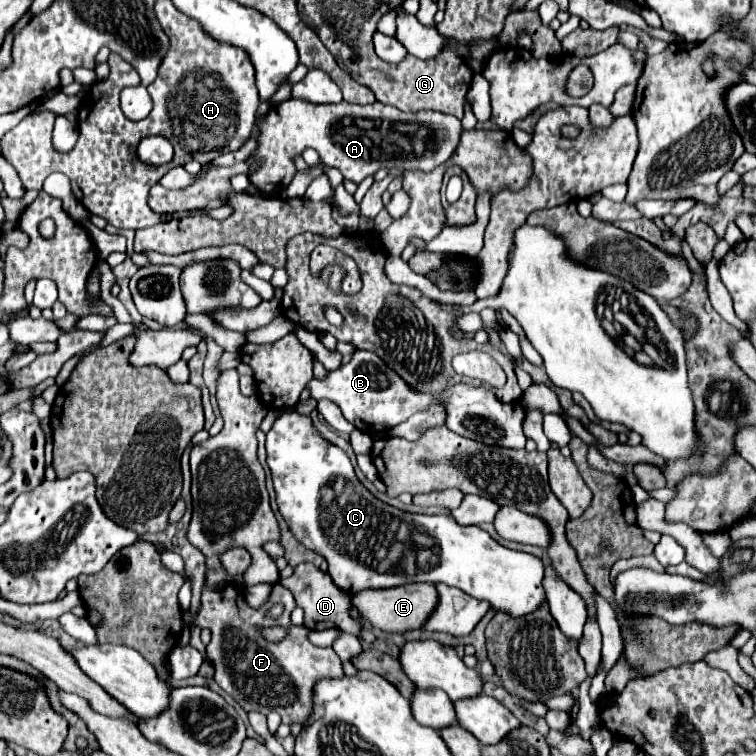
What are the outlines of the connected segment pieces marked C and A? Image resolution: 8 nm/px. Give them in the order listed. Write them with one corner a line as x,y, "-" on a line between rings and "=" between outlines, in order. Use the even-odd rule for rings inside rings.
284,411
278,415
270,433
266,435
266,451
266,463
274,479
278,511
288,523
290,533
306,549
312,549
326,559
334,585
350,599
364,589
388,589
426,581
454,585
468,595
490,601
492,607
506,611
512,617
528,615
546,601
542,589
544,563
538,557
506,549
480,527
458,525
452,515
406,513
388,503
382,503
358,481
348,455
322,437
310,415
300,415
298,411
=
288,99
282,101
282,105
272,107
262,119
260,145
254,155
260,157
264,165
250,175
250,181
264,195
280,193
296,175
294,159
308,147
320,153
324,165
340,169
342,175
354,183
360,183
382,167
392,171
408,171
414,167
428,171
450,159
458,147
460,133
460,119
436,111
404,113
380,101
372,105
352,105
346,101
338,105
316,105

